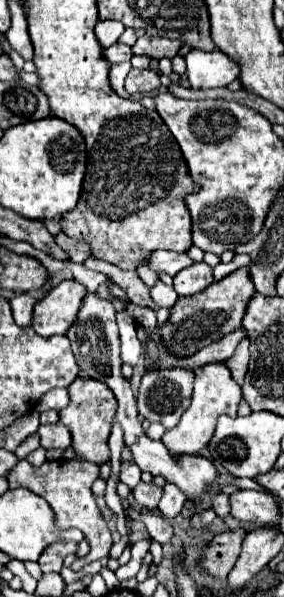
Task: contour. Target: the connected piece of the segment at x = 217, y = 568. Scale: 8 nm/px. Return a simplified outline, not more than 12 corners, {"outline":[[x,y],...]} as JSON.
{"outline":[[245,527],[217,535],[203,567],[225,579],[239,557]]}

